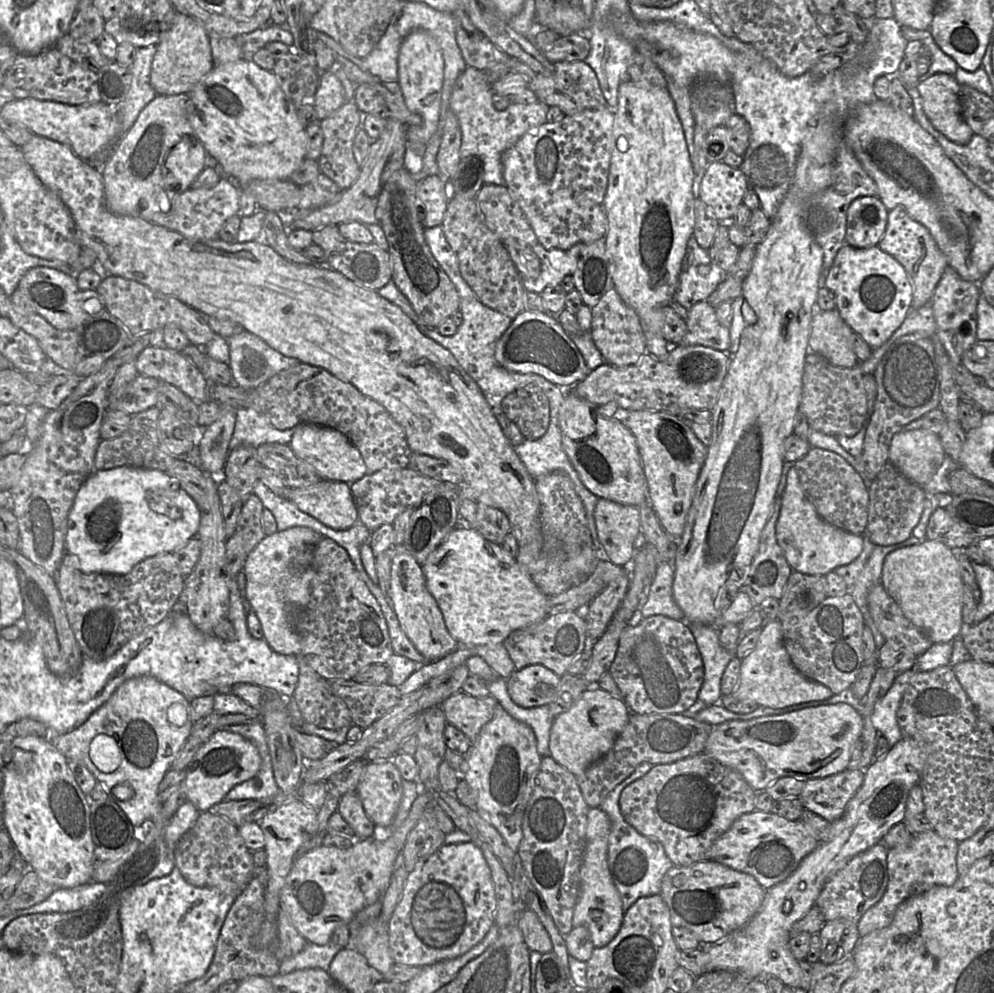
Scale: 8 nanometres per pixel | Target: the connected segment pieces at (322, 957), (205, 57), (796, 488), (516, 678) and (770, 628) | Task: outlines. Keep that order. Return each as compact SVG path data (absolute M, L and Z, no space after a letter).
M332 941L326 945L307 942L299 953L281 962L279 974L288 974L309 968L320 968L328 971L332 959L341 949L343 948Z
M176 13L174 20L157 44L151 69L151 84L157 95L190 93L214 68L209 36L196 19Z
M794 467L788 472L787 484L781 497L776 538L791 568L809 575L825 576L839 566L854 561L863 550L863 535L852 534L835 527L819 516L805 496Z
M541 664L528 665L515 670L506 680L507 691L513 702L520 707L540 707L555 699L560 679Z
M776 619L762 628L755 648L741 659L739 683L731 695L741 701L753 701L759 706L785 708L827 700L834 693L822 683L805 677L794 666L784 645L781 622Z

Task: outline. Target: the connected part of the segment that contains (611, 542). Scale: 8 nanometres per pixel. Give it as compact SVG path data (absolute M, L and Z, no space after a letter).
M599 498L594 510L597 537L613 564L626 568L641 535L639 508Z

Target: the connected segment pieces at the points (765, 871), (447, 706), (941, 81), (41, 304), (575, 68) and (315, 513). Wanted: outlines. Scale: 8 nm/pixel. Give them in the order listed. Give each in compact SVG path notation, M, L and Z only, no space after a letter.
M754 810L740 816L713 843L709 859L752 875L767 890L786 880L819 844L800 820L788 820L772 811Z
M459 691L442 702L440 705L446 721L462 731L473 743L482 727L494 715L497 700L492 696L476 698Z
M936 73L919 81L917 89L932 125L954 143L965 145L974 135L964 120L959 101L960 85L954 76Z
M34 267L28 270L20 279L18 289L25 294L37 314L61 330L75 330L88 318L106 309L96 290L83 290L78 286L75 276L48 267Z
M585 61L556 62L551 76L536 73L529 81L528 88L538 98L538 102L550 107L558 107L565 115L583 110L601 110L608 107L593 69Z
M321 480L307 487L288 487L284 491L283 497L292 501L302 512L336 530L346 530L358 519L358 512L350 490L350 484L345 482Z

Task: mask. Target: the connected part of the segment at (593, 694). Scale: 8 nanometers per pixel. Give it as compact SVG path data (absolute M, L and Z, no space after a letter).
M597 686L586 689L569 710L555 717L550 730L549 755L573 775L579 776L612 748L628 723L630 713L622 698L615 698Z

